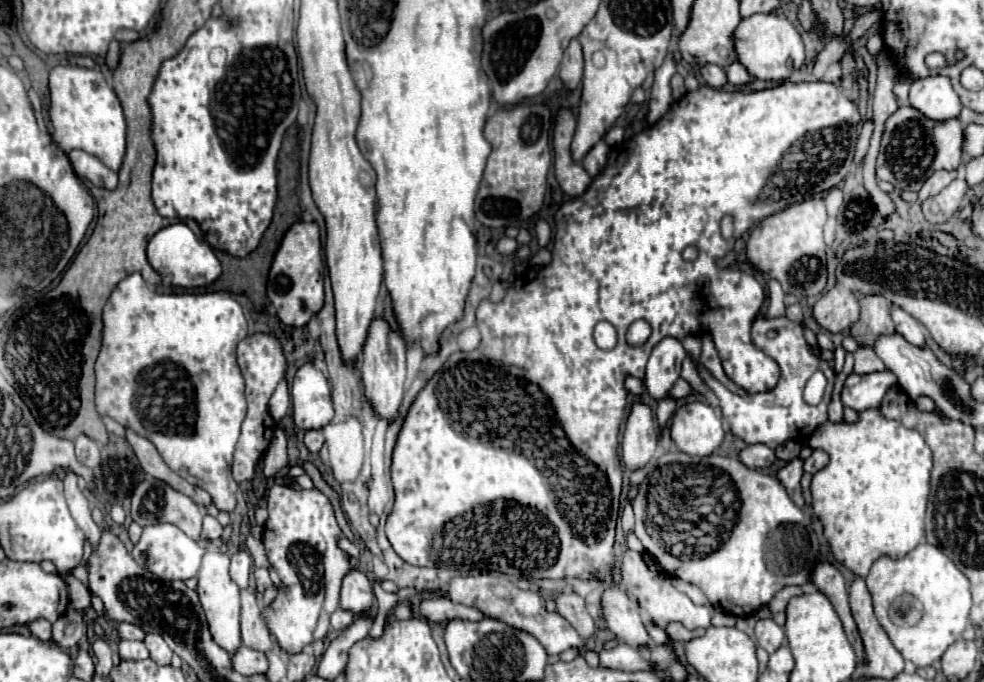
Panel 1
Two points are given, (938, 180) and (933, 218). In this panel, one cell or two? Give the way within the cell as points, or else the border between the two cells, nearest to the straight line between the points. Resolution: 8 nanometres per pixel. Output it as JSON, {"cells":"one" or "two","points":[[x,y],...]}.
{"cells":"two","points":[[920,204],[928,198],[937,196],[959,173]]}

